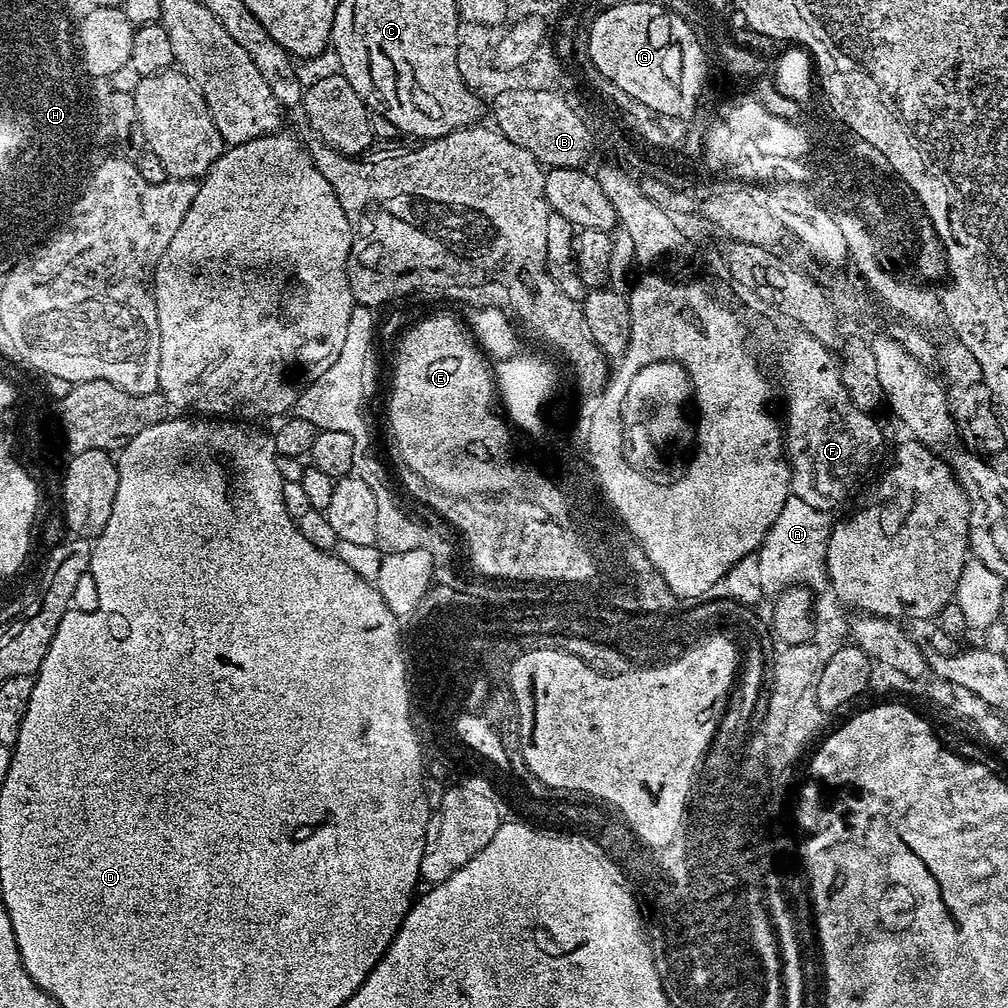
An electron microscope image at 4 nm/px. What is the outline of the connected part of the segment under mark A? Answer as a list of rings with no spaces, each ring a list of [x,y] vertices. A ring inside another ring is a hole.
[[[790,494],[757,551],[763,589],[779,594],[789,586],[800,585],[811,589],[818,596],[828,594],[831,589],[828,580],[828,548],[833,523],[831,513],[817,510]]]

